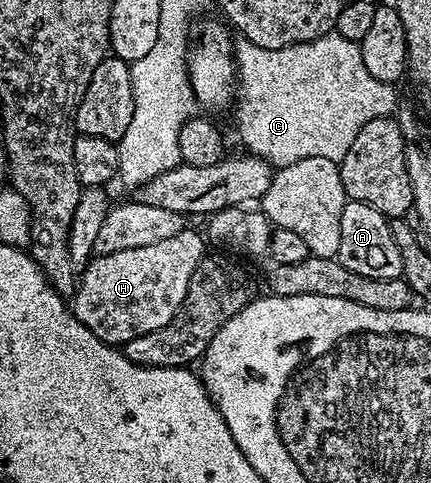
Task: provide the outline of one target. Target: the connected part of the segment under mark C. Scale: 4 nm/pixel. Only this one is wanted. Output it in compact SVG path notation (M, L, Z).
M327 32L312 42L268 50L252 42L239 39L234 53L236 63L236 99L233 101L234 120L238 123L238 136L246 143L245 151L251 156L264 158L275 169L300 162L300 158L328 158L341 162L348 154L348 146L356 134L372 118L393 117L400 101L395 85L385 84L364 67L362 46L357 40L340 38L338 32Z

